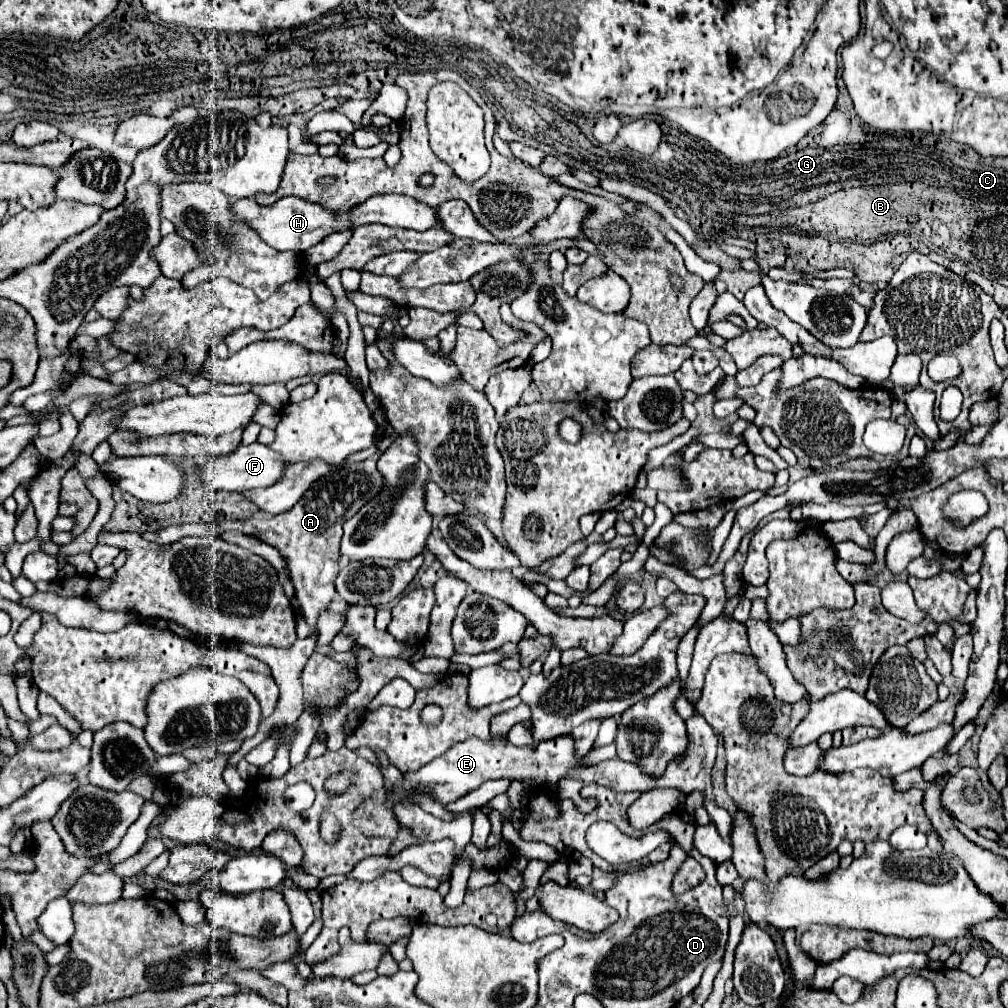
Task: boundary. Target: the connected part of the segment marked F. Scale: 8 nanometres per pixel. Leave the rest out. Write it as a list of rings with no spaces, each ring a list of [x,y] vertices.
[[[253,442],[249,446],[239,446],[235,452],[227,454],[227,456],[215,458],[211,466],[209,466],[209,462],[203,464],[201,480],[205,484],[211,482],[217,490],[243,492],[243,490],[251,490],[251,488],[267,488],[267,486],[279,482],[279,478],[283,478],[285,468],[287,468],[287,462],[283,462],[283,458],[279,458],[279,454],[275,454],[275,450],[271,450],[265,444]]]

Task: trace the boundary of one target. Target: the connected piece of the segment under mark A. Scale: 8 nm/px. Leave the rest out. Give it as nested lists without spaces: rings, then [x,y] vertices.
[[[375,454],[365,462],[345,466],[343,470],[321,478],[285,514],[279,514],[271,520],[243,520],[243,534],[257,536],[261,542],[275,546],[287,560],[303,618],[313,628],[317,628],[319,614],[331,608],[331,602],[337,594],[335,590],[335,578],[339,574],[337,542],[341,542],[341,524],[347,518],[351,518],[363,504],[367,504],[383,486],[383,478],[375,468],[377,458],[379,456]]]

